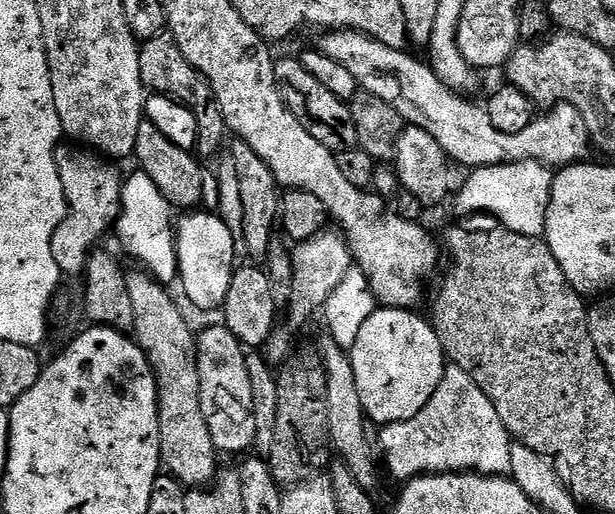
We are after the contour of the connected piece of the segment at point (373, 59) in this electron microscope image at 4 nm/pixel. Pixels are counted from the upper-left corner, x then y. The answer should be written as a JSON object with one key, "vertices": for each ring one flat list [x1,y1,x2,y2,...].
{"vertices":[[327,30,326,35,319,41,318,47,323,56,348,69,348,73,353,77,355,84,365,94,375,95,380,101,392,105,396,113,400,113,403,124,411,127,424,129,429,135,434,137,440,149,444,149,446,158,455,164,463,163,466,169,477,169,479,167,495,167,501,163,516,163,520,159,531,159,537,163,544,163,551,169,561,169,569,167,575,163,581,163,587,158,586,154,591,154,592,148,589,139,586,138,586,131,582,127,582,118,576,109,567,103,560,103,557,107,549,108,545,113,539,114,520,133,500,133,488,117,485,106,468,103,451,91,438,80,429,62,413,59,406,55,405,50,397,51,380,41,376,41,367,35,361,35,358,31]]}

